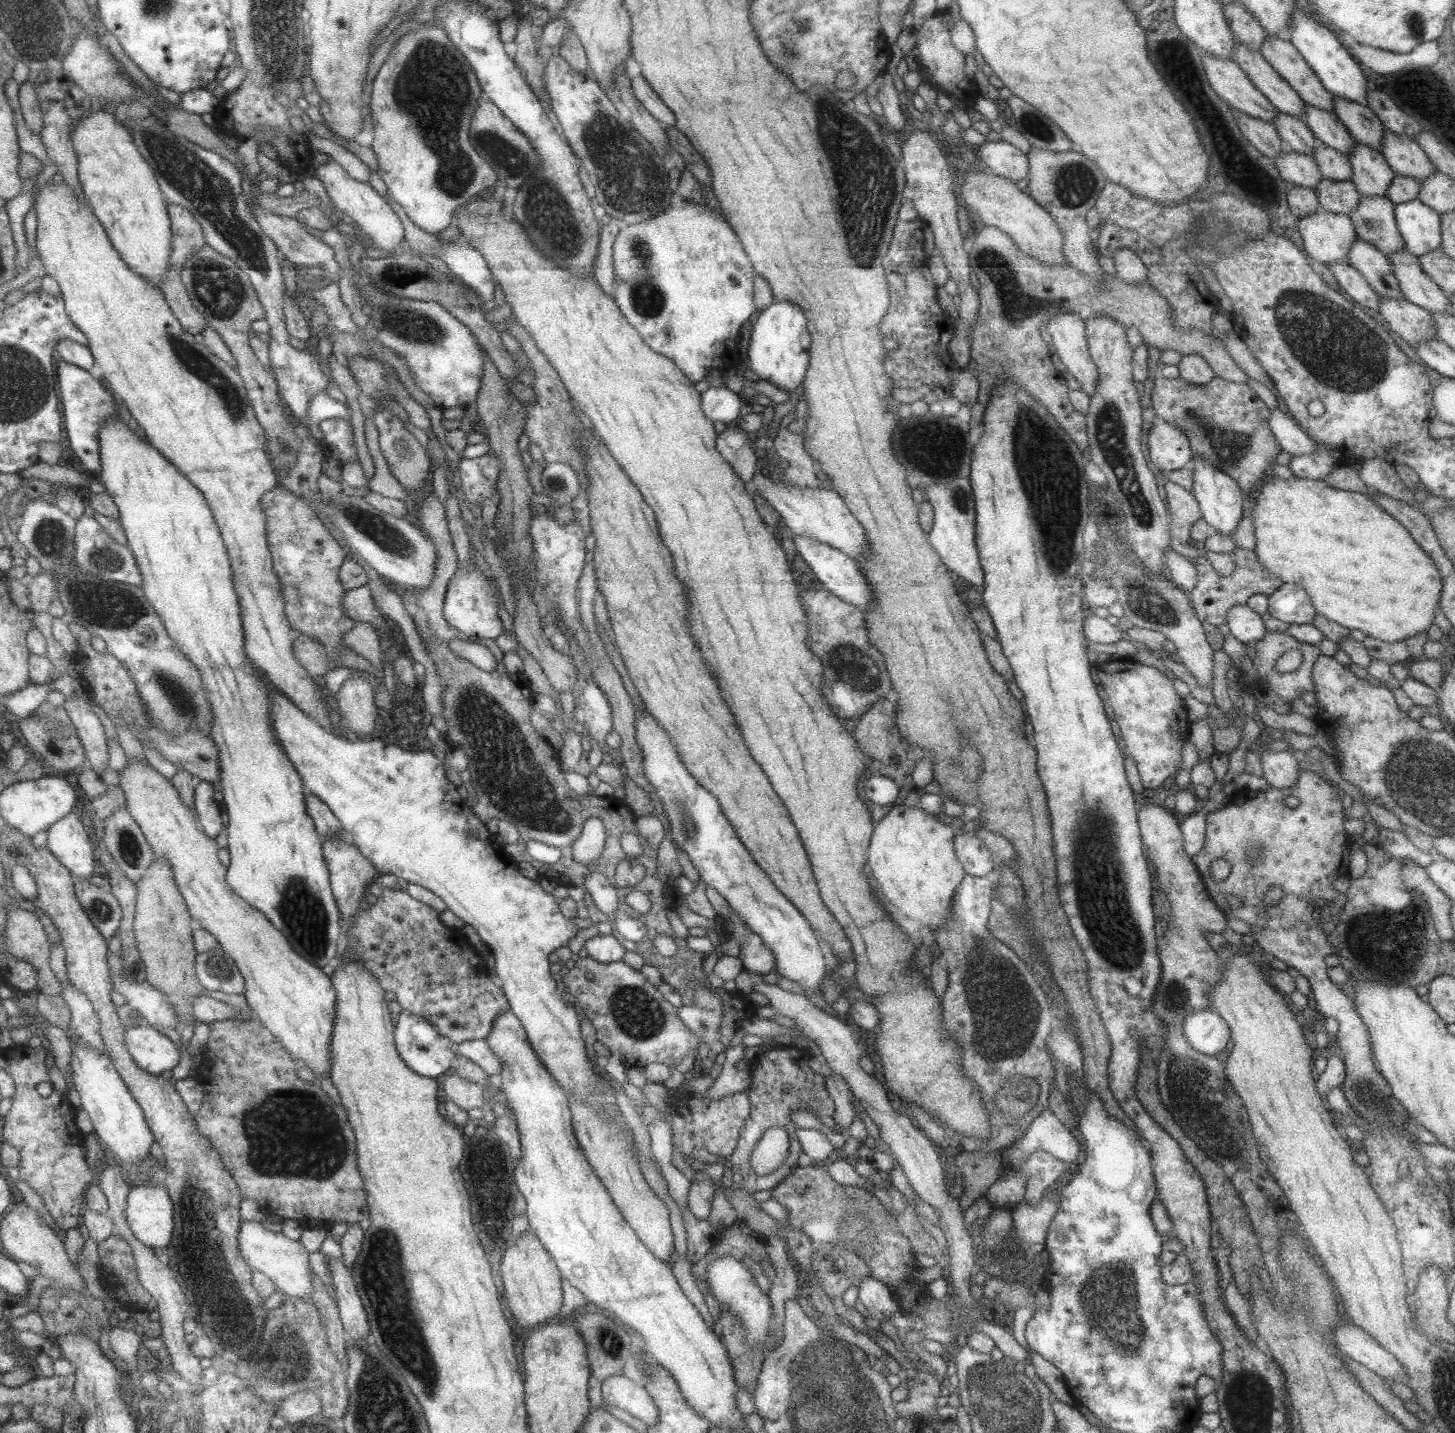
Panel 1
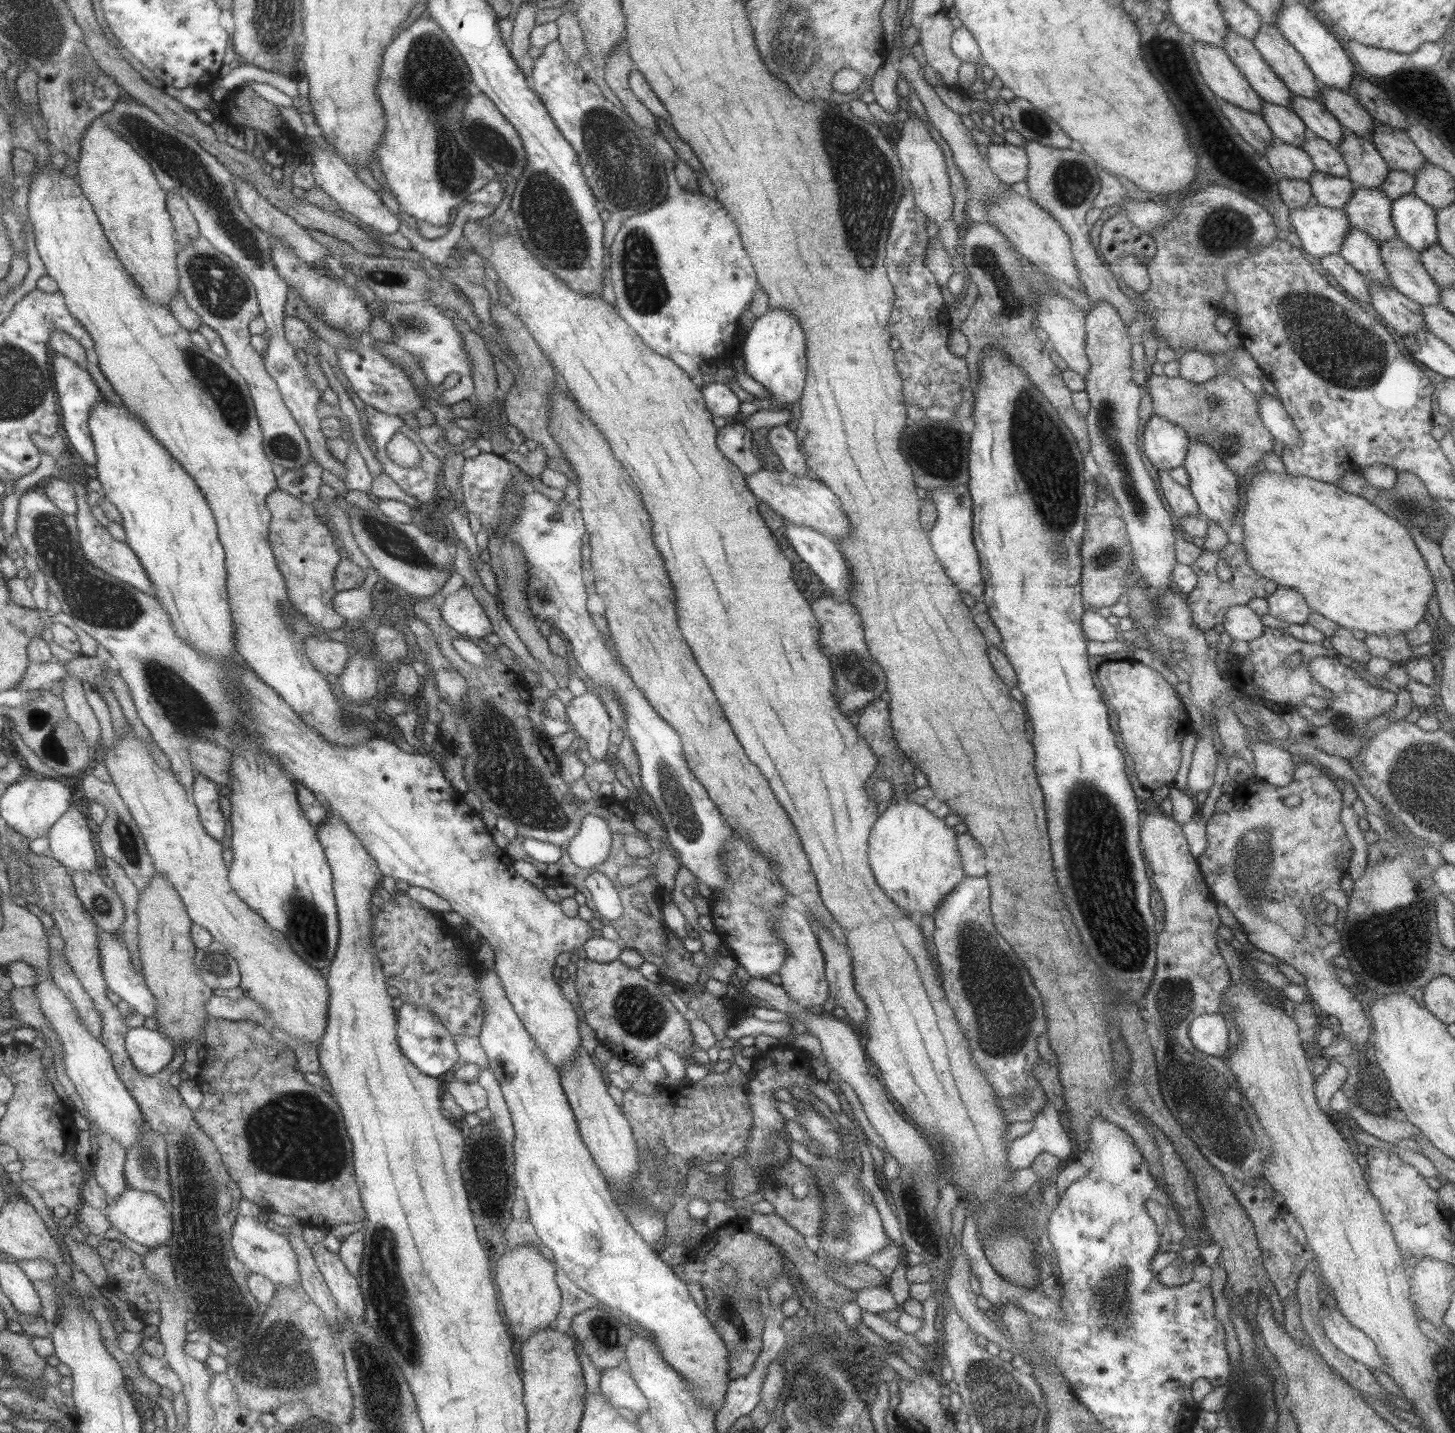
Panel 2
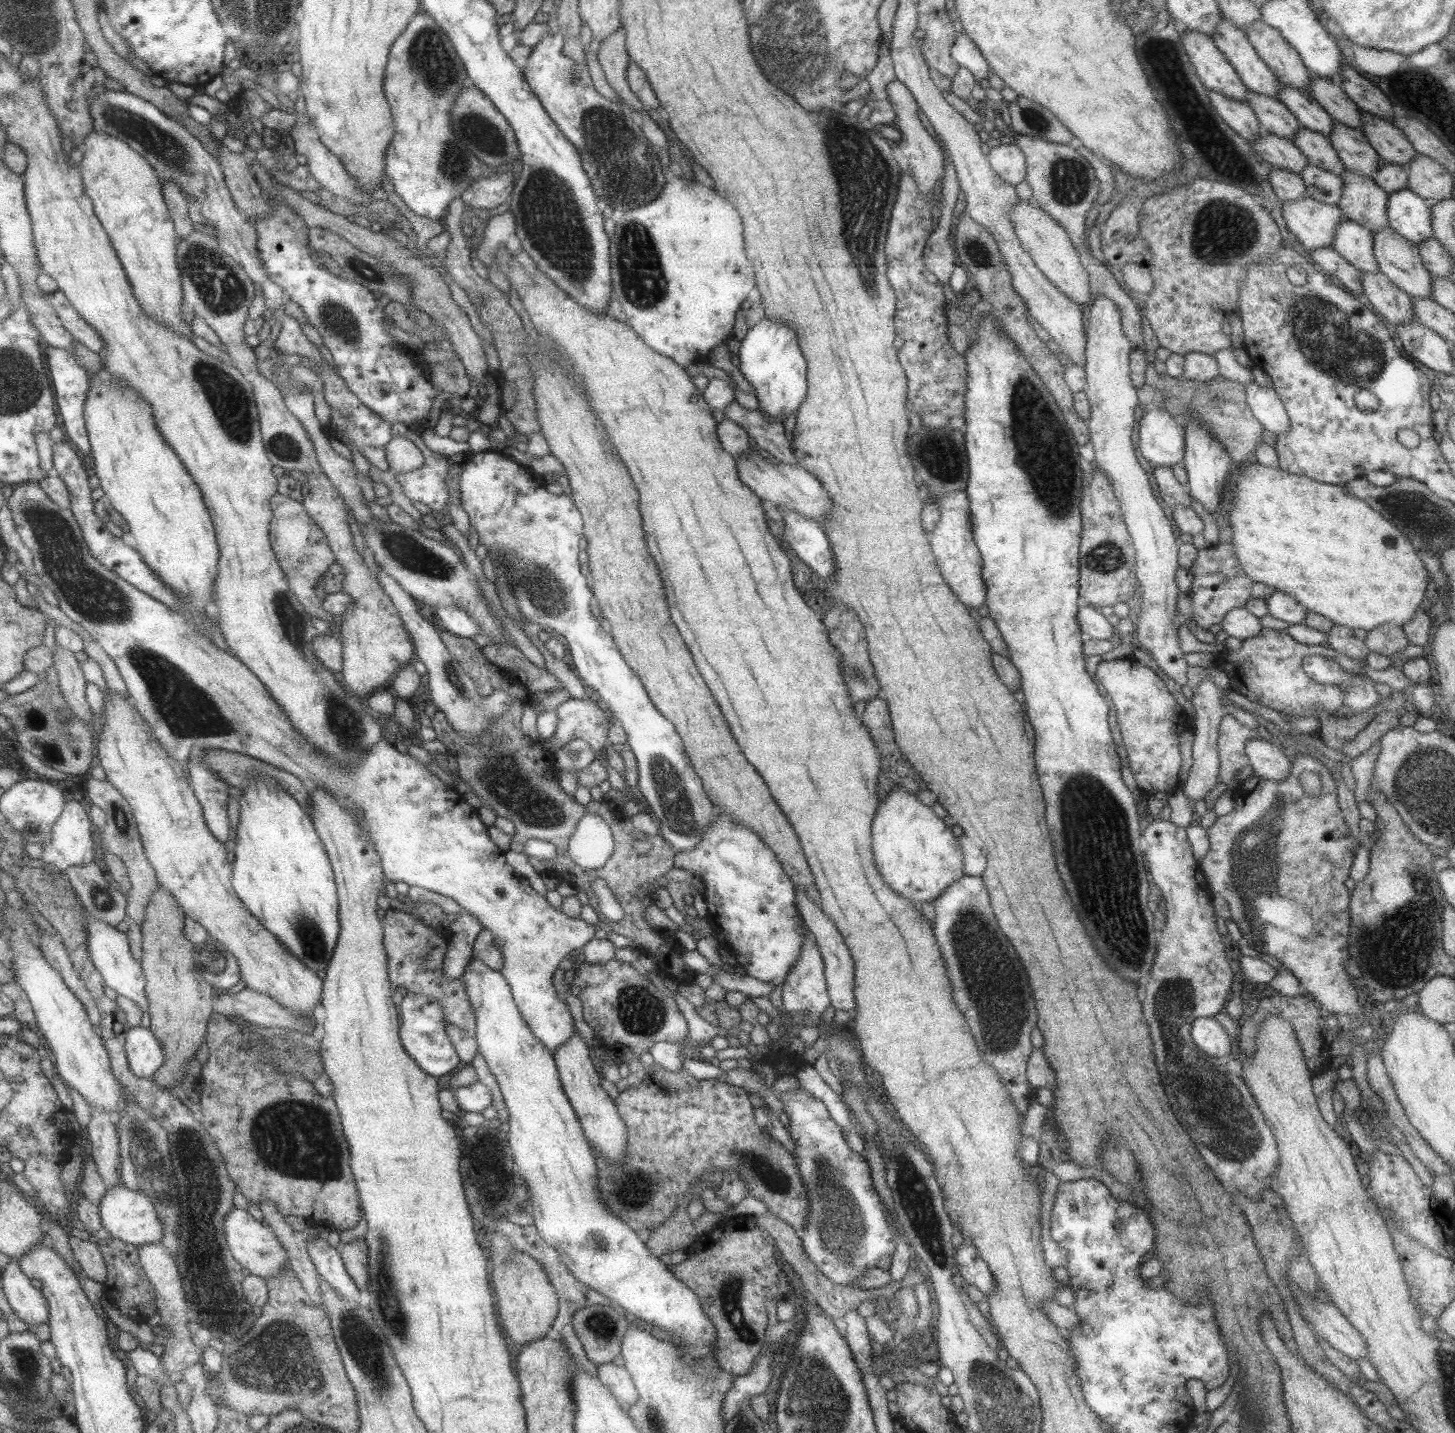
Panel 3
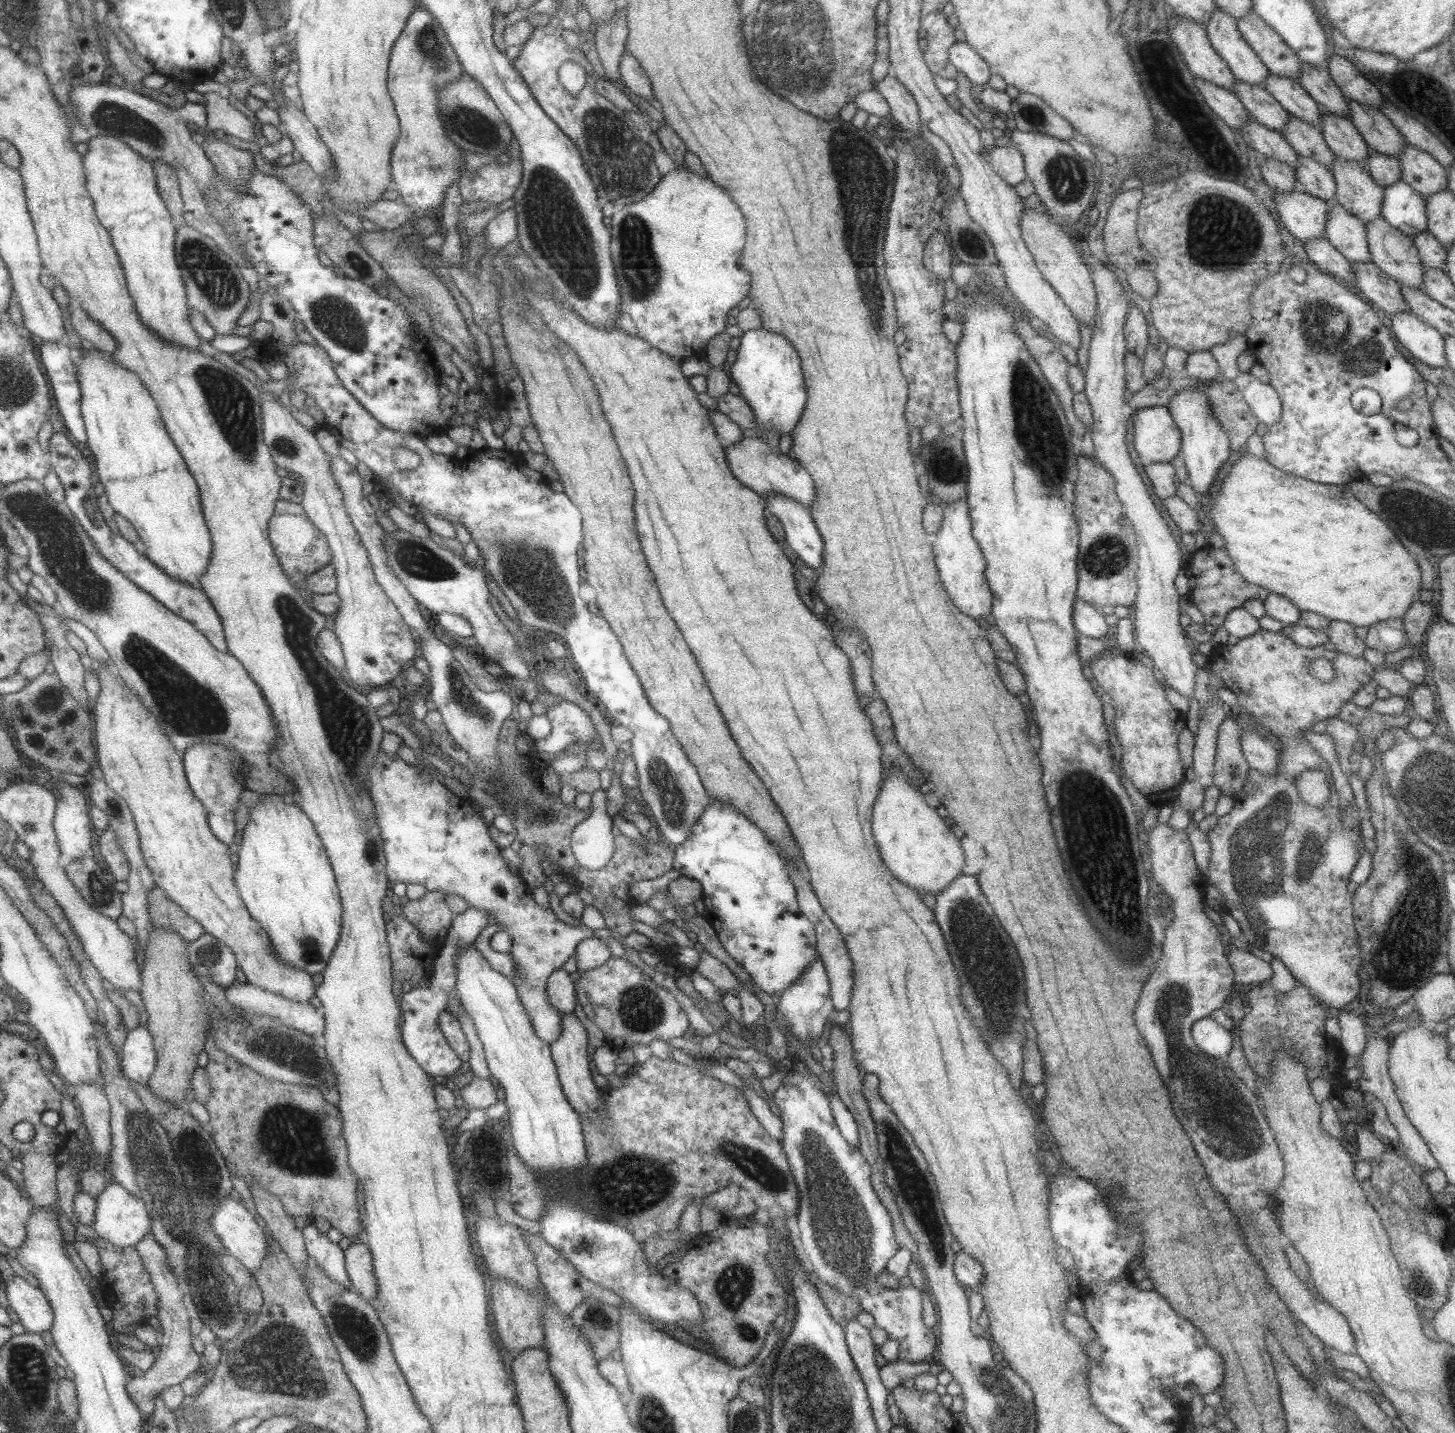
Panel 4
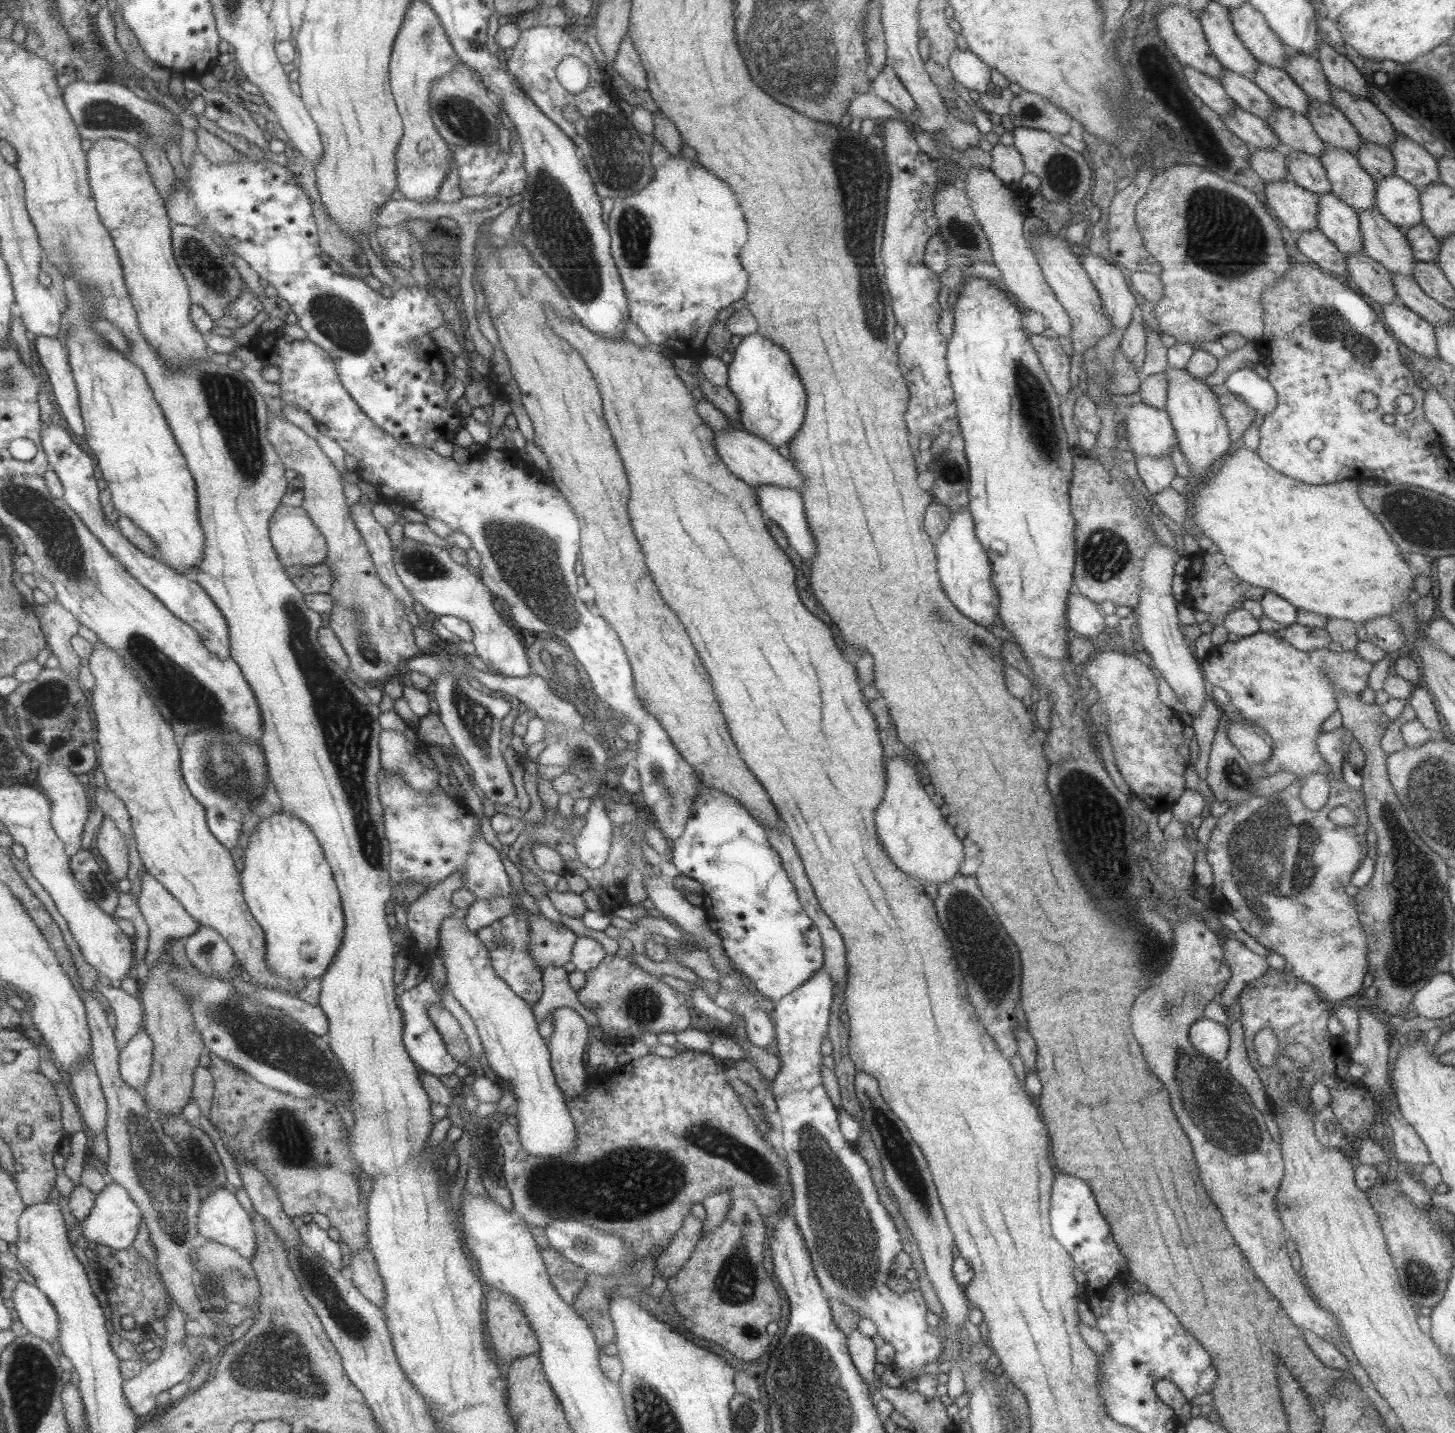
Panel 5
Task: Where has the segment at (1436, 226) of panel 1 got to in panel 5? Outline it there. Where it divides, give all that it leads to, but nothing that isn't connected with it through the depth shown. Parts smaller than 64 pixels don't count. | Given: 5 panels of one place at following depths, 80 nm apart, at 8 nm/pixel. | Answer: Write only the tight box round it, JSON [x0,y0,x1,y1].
[1374,175,1421,230]

